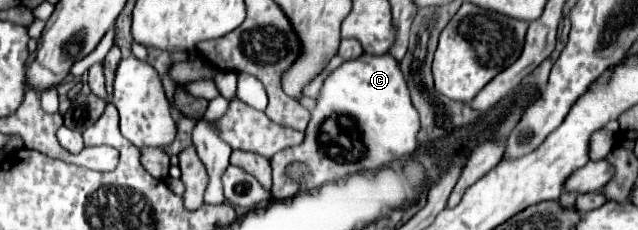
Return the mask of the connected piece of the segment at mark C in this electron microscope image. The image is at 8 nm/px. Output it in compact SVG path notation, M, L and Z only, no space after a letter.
M364 53L358 59L346 61L326 77L318 97L318 105L312 111L310 123L306 127L304 143L298 147L280 151L270 159L272 177L274 177L272 197L276 201L290 199L300 191L322 187L324 183L344 179L350 173L376 171L396 159L402 159L404 155L412 155L418 147L418 139L416 139L418 129L420 129L420 121L418 121L416 109L412 107L408 85L400 73L398 61L390 57L390 53L384 53L384 55Z

